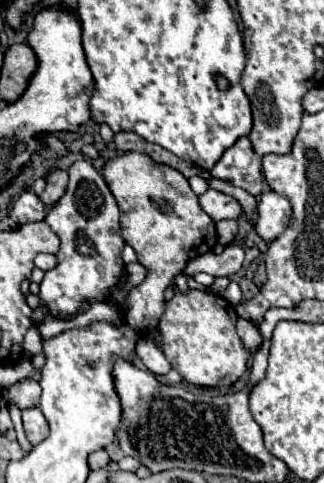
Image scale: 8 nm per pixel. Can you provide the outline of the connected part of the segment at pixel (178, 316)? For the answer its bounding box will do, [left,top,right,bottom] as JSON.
[158,289,250,387]

